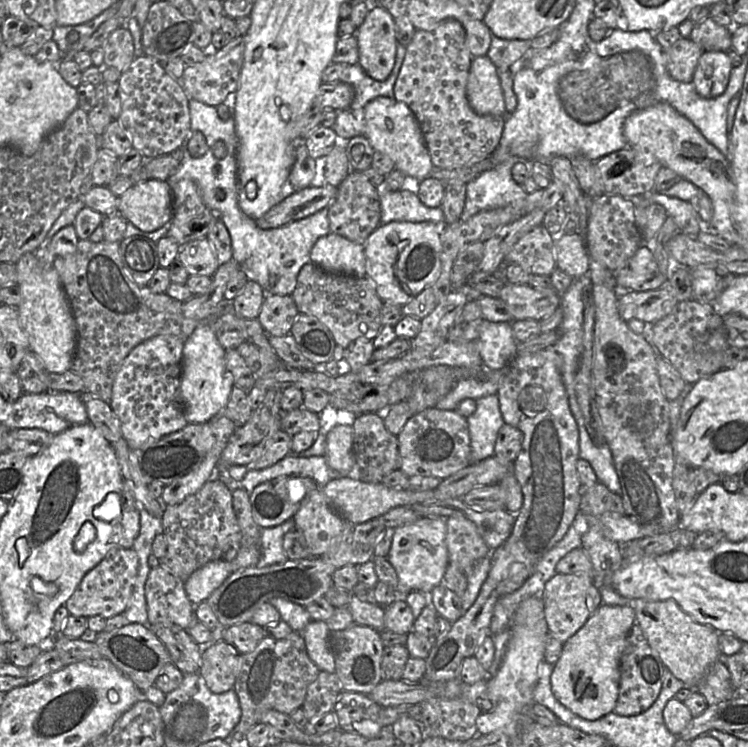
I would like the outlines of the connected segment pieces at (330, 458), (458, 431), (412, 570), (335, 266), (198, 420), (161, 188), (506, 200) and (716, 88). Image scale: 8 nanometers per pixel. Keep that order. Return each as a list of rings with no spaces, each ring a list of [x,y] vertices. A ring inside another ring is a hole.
[[[350,424],[336,425],[326,434],[326,462],[342,476],[347,476],[356,469],[352,454],[352,437],[353,427]]]
[[[427,408],[411,416],[398,434],[400,469],[408,476],[431,476],[443,480],[469,465],[470,436],[467,419],[456,410]]]
[[[421,517],[415,522],[394,529],[387,559],[397,573],[397,592],[400,596],[405,596],[412,591],[429,594],[434,587],[443,582],[449,565],[446,520],[447,517]]]
[[[330,232],[320,237],[311,249],[311,263],[327,272],[366,277],[364,244]]]
[[[209,323],[198,326],[185,341],[180,391],[184,405],[185,418],[188,424],[204,424],[225,410],[234,386],[233,376],[226,366],[225,352],[226,350],[219,343]]]
[[[149,179],[118,196],[118,212],[135,227],[156,231],[173,218],[173,196],[167,181]]]
[[[511,156],[495,167],[482,172],[471,182],[467,183],[465,206],[460,220],[467,221],[481,211],[503,208],[517,201],[524,200],[527,197],[527,193],[522,189],[521,185],[512,178],[511,174],[513,166],[522,161],[530,162],[531,160]]]
[[[704,51],[693,74],[697,93],[707,99],[720,96],[727,88],[732,68],[727,52]]]

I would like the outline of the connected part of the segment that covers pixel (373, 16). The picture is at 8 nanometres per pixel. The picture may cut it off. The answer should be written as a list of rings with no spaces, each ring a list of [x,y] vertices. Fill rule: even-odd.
[[[372,4],[354,36],[358,42],[358,64],[373,79],[386,80],[395,63],[395,19],[380,5]]]

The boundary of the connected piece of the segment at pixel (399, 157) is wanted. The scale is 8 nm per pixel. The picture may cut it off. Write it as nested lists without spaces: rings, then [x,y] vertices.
[[[379,96],[365,105],[362,121],[364,134],[374,149],[387,155],[394,162],[395,168],[406,177],[420,182],[434,170],[420,124],[407,104],[395,98]]]

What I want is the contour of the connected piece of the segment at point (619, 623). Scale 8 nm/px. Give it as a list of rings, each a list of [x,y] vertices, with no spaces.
[[[632,603],[625,606],[601,604],[586,623],[564,644],[551,674],[555,698],[574,714],[597,720],[615,708],[620,684],[620,660],[636,616]]]

